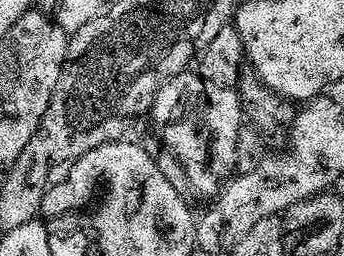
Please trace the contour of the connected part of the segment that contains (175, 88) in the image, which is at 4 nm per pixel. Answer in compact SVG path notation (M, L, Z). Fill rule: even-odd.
M191 72L176 74L158 88L152 101L151 118L153 124L156 125L155 133L184 165L189 187L193 191L196 189L208 194L207 196L215 195L220 187L233 177L236 168L234 144L238 144L238 132L242 125L240 96L233 87L210 84Z

